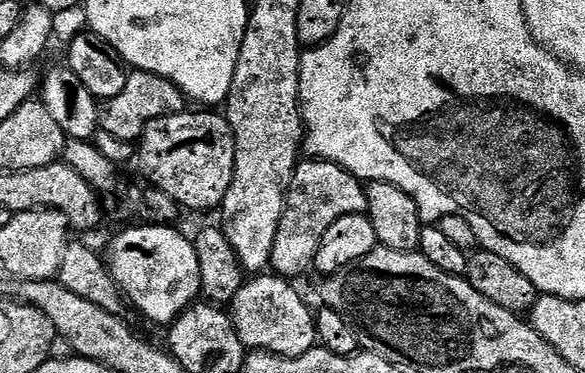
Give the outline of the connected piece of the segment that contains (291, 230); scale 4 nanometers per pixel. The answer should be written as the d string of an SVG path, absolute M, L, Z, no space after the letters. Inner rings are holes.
M309 157L298 162L285 198L279 233L275 233L275 245L271 249L269 267L272 274L280 275L282 279L297 281L305 270L308 272L315 261L315 253L319 253L323 233L327 233L327 229L331 229L331 225L335 225L339 217L366 214L366 188L366 184L347 169L329 163L326 159Z

